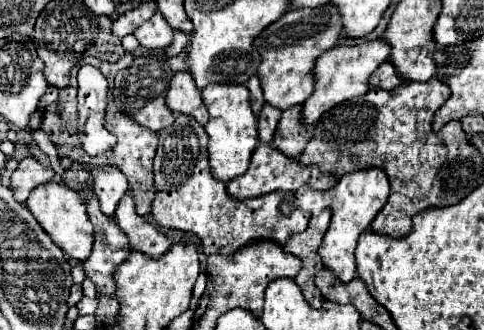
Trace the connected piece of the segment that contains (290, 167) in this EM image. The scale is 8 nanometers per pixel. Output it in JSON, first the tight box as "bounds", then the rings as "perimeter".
{"bounds":[227,145,337,201],"perimeter":[[[259,145],[255,149],[253,157],[251,157],[247,173],[243,173],[241,177],[235,177],[235,181],[229,181],[227,183],[227,193],[229,193],[231,199],[243,201],[243,199],[261,197],[261,195],[267,195],[267,193],[273,193],[273,191],[297,191],[303,185],[307,185],[311,189],[325,191],[325,189],[331,189],[335,183],[337,183],[335,177],[321,173],[315,165],[303,167],[297,161],[291,161],[289,157],[281,157],[281,153],[275,147]]]}

